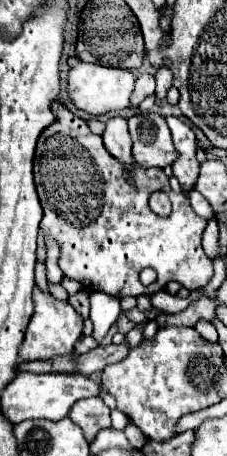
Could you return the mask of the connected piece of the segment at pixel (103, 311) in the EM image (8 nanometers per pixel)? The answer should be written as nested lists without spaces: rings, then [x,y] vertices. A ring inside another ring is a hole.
[[[91,292],[89,306],[91,306],[89,318],[93,322],[93,338],[101,342],[101,338],[109,332],[109,328],[115,324],[115,320],[121,314],[119,300],[103,292]]]

